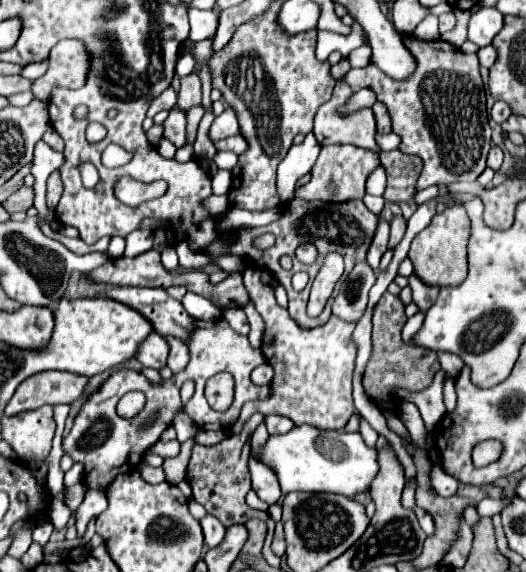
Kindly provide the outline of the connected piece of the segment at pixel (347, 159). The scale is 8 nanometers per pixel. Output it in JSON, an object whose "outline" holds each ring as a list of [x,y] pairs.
{"outline":[[[328,145],[322,147],[318,161],[312,167],[312,179],[294,191],[294,197],[306,201],[328,201],[328,203],[348,203],[362,199],[366,195],[366,179],[380,165],[378,153],[354,145]]]}

